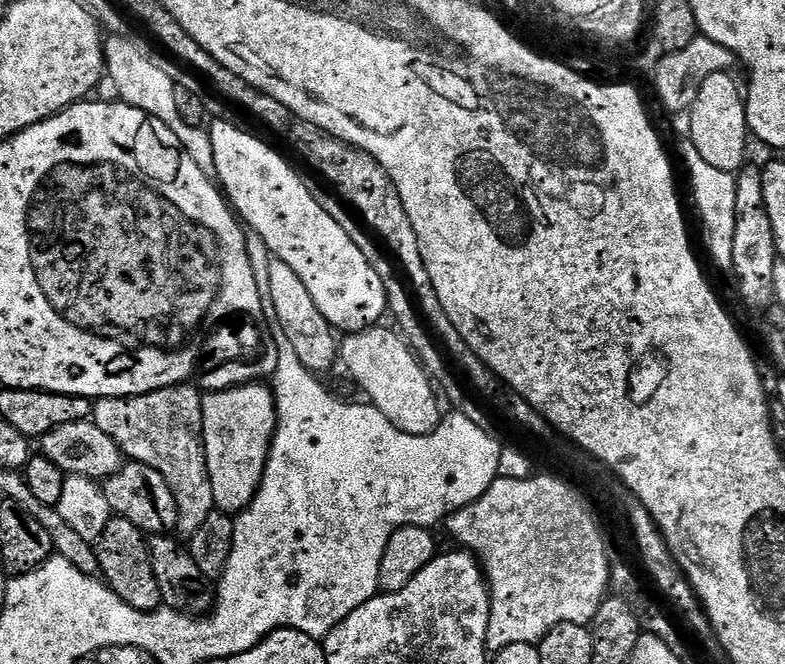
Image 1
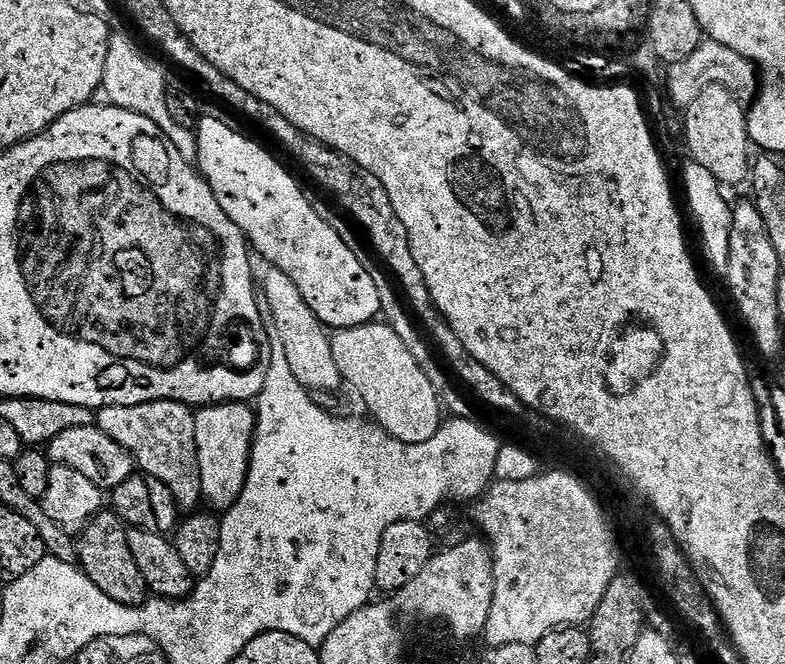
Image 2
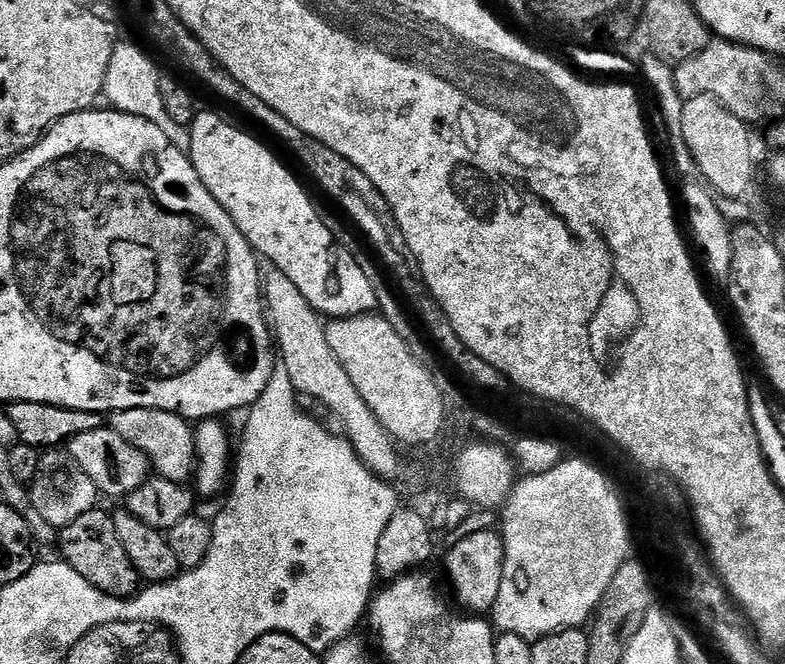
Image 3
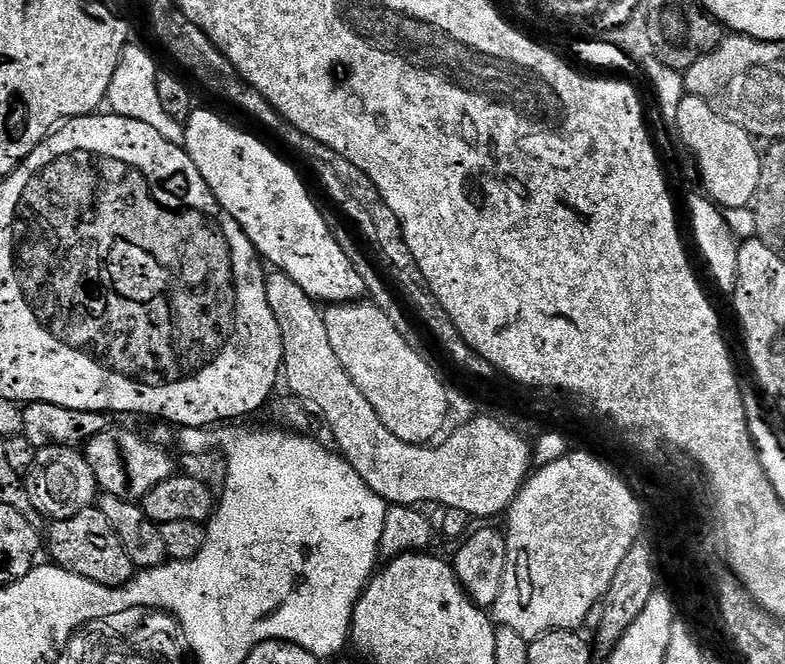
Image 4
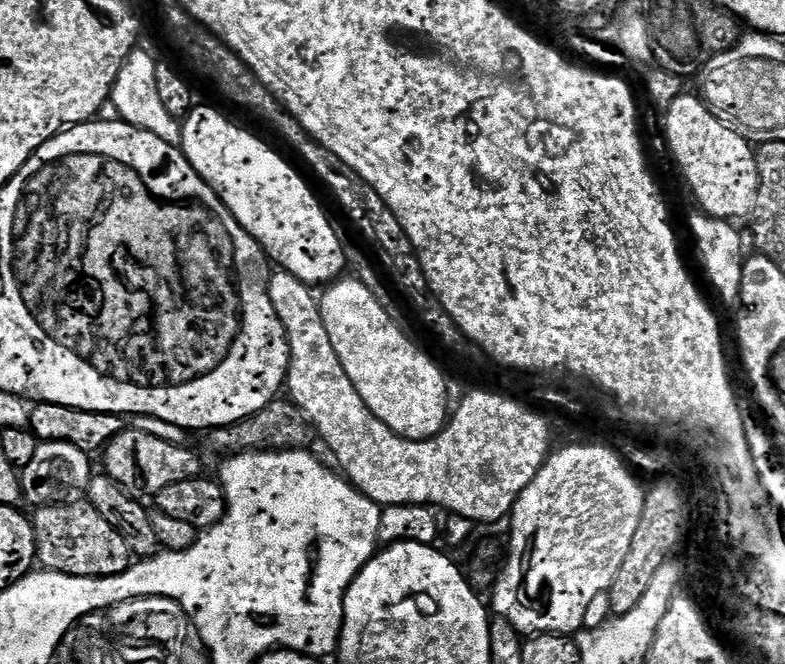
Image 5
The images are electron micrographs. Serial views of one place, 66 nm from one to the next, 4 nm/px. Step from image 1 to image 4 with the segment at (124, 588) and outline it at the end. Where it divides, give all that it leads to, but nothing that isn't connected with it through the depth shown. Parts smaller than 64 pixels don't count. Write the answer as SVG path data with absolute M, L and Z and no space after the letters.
M99 507L86 508L73 517L57 520L51 527L46 532L46 552L52 555L49 556L51 563L57 568L65 568L82 578L90 578L90 582L111 588L122 587L136 575L138 569L130 562L130 554L126 554L118 534L114 534L110 522L106 522L106 514L102 514Z

